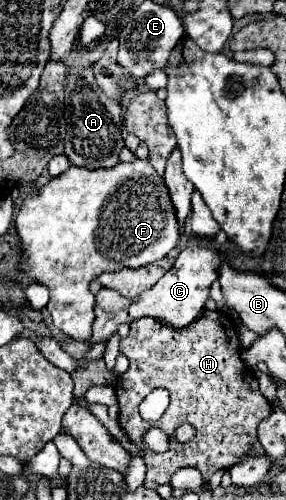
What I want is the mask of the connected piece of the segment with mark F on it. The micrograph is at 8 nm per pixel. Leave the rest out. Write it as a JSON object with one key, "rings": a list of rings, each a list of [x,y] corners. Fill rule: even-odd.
{"rings":[[[136,157],[134,161],[130,161],[130,163],[122,163],[122,161],[120,161],[116,167],[96,169],[96,171],[72,165],[66,173],[62,173],[60,177],[54,177],[54,179],[48,181],[44,187],[40,187],[38,193],[34,193],[32,197],[24,199],[24,203],[22,203],[22,207],[20,207],[20,213],[18,213],[18,217],[16,217],[16,231],[18,231],[20,243],[22,243],[22,247],[24,247],[22,271],[24,271],[30,279],[34,279],[34,281],[38,281],[38,283],[44,283],[44,285],[50,289],[48,313],[50,313],[54,325],[56,325],[60,331],[64,331],[68,337],[72,337],[72,339],[82,339],[82,341],[92,335],[92,329],[90,329],[90,327],[92,327],[92,321],[94,321],[94,303],[96,303],[96,299],[92,299],[92,293],[90,293],[90,289],[88,289],[90,281],[92,281],[94,277],[98,277],[100,273],[104,273],[104,271],[120,271],[122,267],[138,269],[138,267],[142,267],[142,265],[154,263],[154,261],[166,257],[166,255],[178,245],[178,241],[180,241],[180,223],[178,223],[178,219],[176,219],[176,209],[172,207],[172,199],[170,199],[170,195],[168,195],[168,187],[166,187],[166,183],[164,183],[164,179],[162,179],[160,175],[156,175],[156,169],[152,167],[150,159],[138,159],[138,157]]]}

